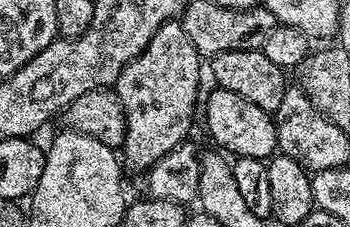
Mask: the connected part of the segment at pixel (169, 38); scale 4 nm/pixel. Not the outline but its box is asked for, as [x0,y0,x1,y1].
[113,22,201,174]

